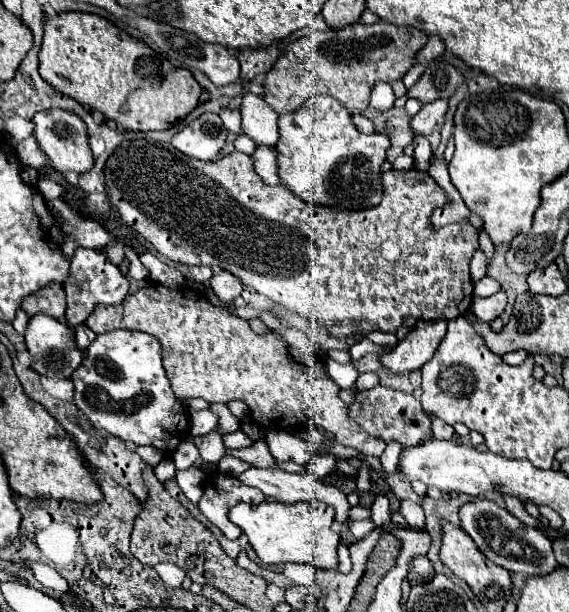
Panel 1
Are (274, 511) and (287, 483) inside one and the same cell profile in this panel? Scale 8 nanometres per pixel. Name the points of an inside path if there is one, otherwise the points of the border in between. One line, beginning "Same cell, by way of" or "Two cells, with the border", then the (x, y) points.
Two cells, with the border (265, 501), (280, 502), (280, 504), (296, 504), (296, 502), (303, 501), (323, 502), (324, 504), (330, 505), (335, 510), (335, 522)

